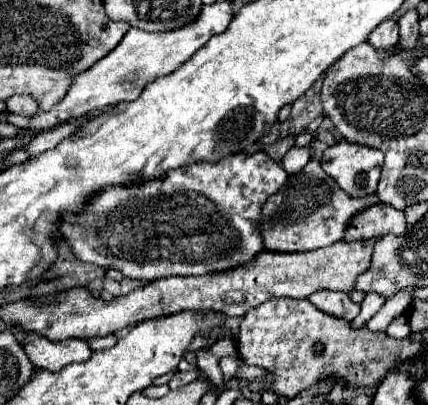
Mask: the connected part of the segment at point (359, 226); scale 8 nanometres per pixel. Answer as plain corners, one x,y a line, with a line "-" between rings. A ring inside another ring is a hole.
375,204
371,210
367,208
363,214
357,214
351,224
347,226
345,240
367,240
367,238
381,238
385,234
403,234
407,230
405,214
395,210
393,206

